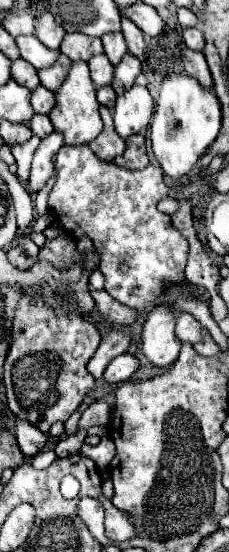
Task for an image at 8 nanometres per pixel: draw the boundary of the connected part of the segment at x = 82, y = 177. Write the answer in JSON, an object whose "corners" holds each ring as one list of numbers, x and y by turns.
{"corners":[[62,146,56,158,58,180,48,196,48,208,58,219,59,225,75,238,88,234,100,252,100,272,106,278,104,290,124,306,134,310,146,310,162,294,164,282,180,284,184,282,184,266,188,258,188,242,172,226,170,216,158,212,156,204,168,196,168,186,164,184,164,174,158,166,148,164,144,170,124,170,114,162,102,162,94,156,88,146]]}

